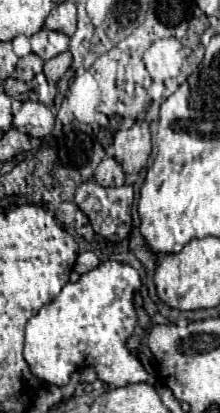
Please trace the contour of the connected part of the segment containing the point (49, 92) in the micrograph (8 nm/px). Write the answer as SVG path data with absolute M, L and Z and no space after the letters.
M43 72L37 74L33 80L35 91L37 92L40 102L44 102L46 106L52 106L52 100L56 95L56 87L51 86Z

